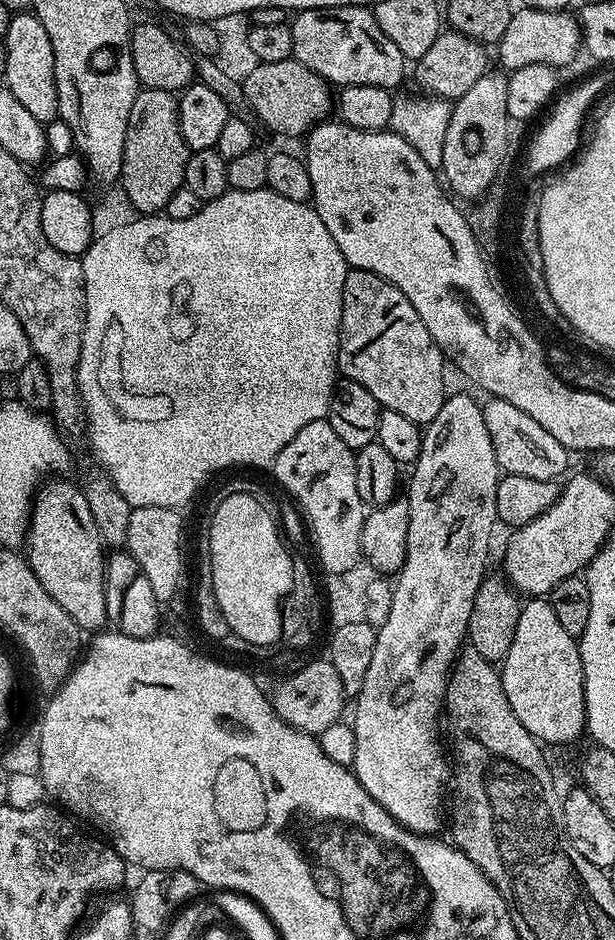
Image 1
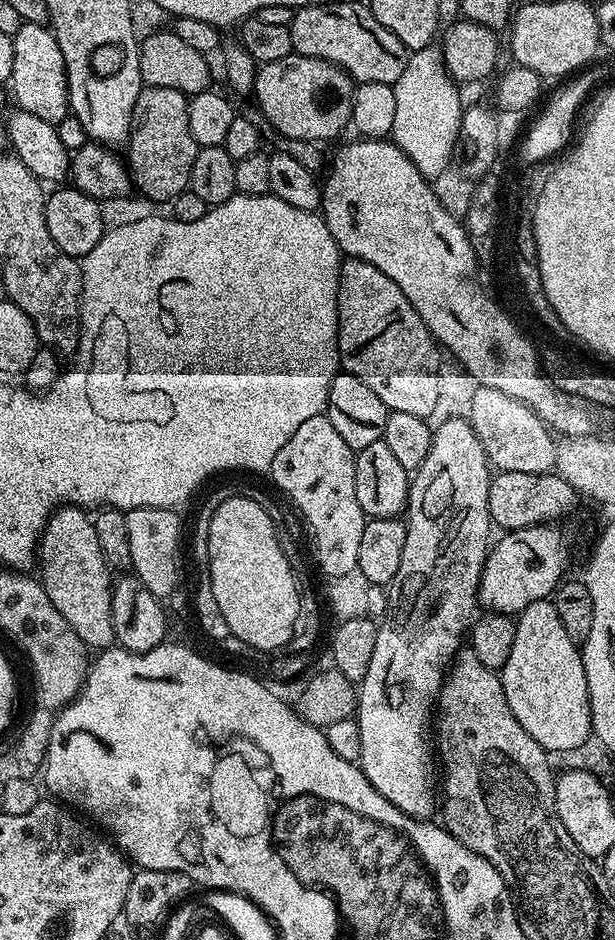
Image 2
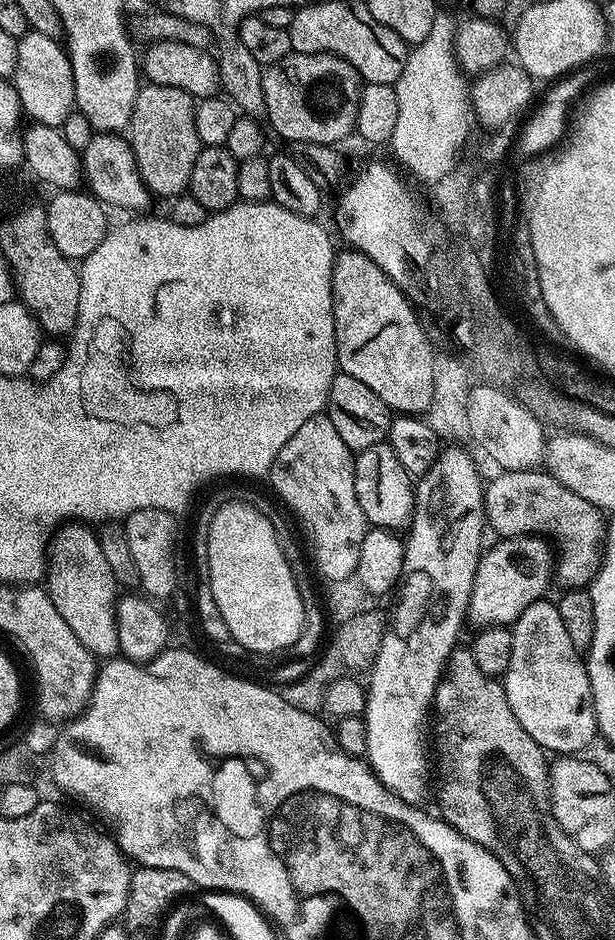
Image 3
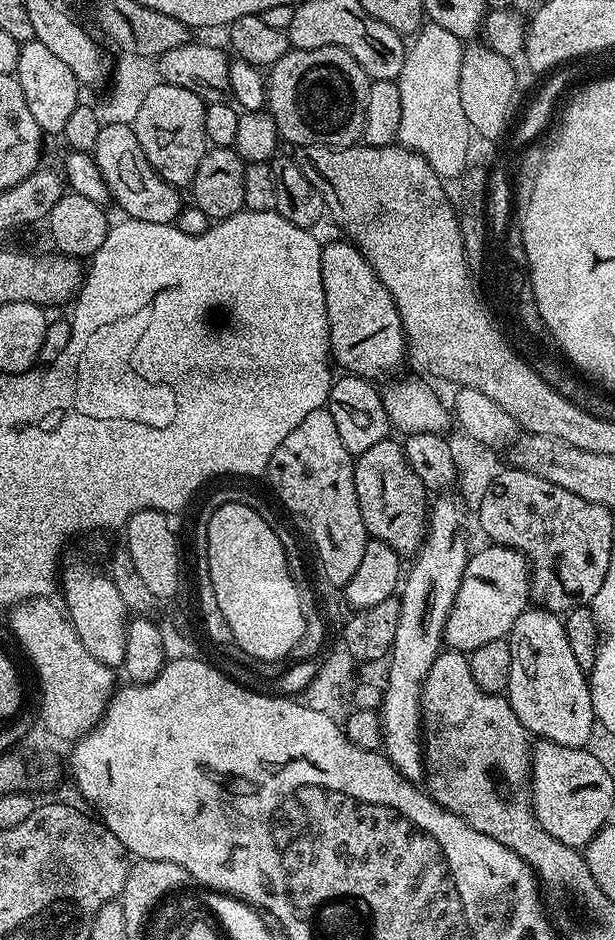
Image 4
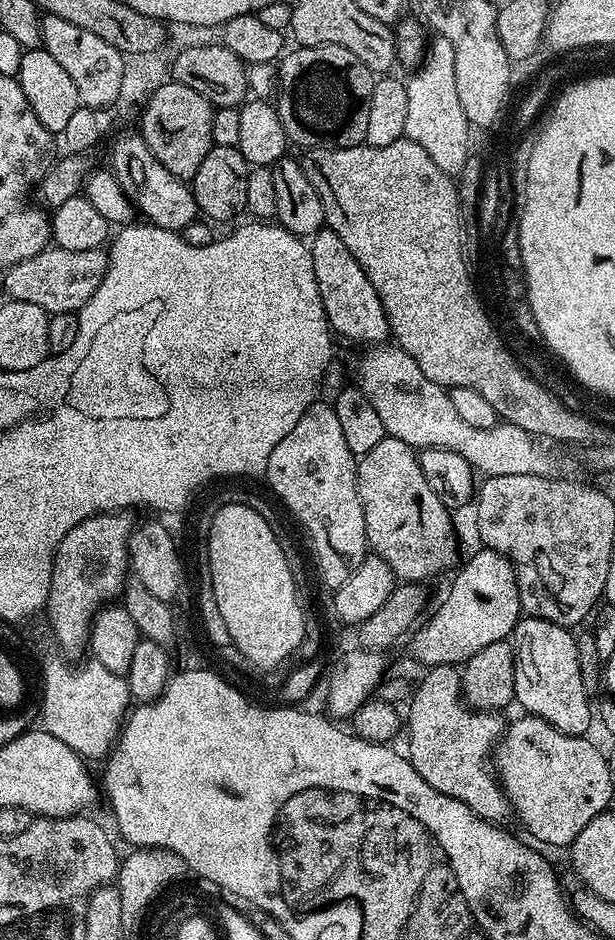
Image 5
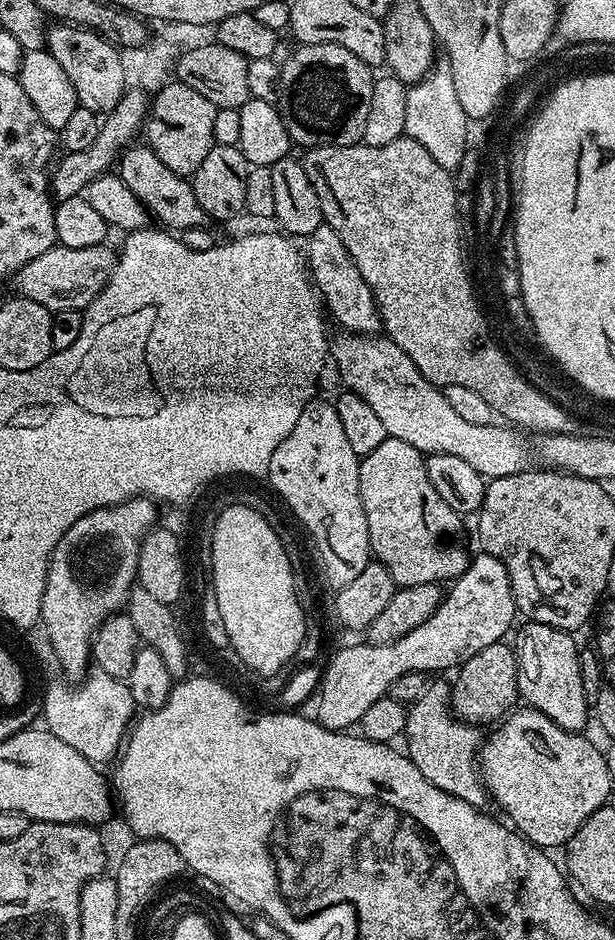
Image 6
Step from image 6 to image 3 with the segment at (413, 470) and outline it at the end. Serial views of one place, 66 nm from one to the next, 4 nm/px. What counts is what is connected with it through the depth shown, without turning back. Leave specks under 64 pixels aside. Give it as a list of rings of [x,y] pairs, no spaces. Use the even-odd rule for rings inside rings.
[[[385,442],[355,453],[354,459],[354,490],[365,521],[373,528],[407,529],[412,522],[412,510],[416,507],[416,490],[413,477],[408,475],[402,462],[398,462],[398,454],[394,454],[392,447]]]

